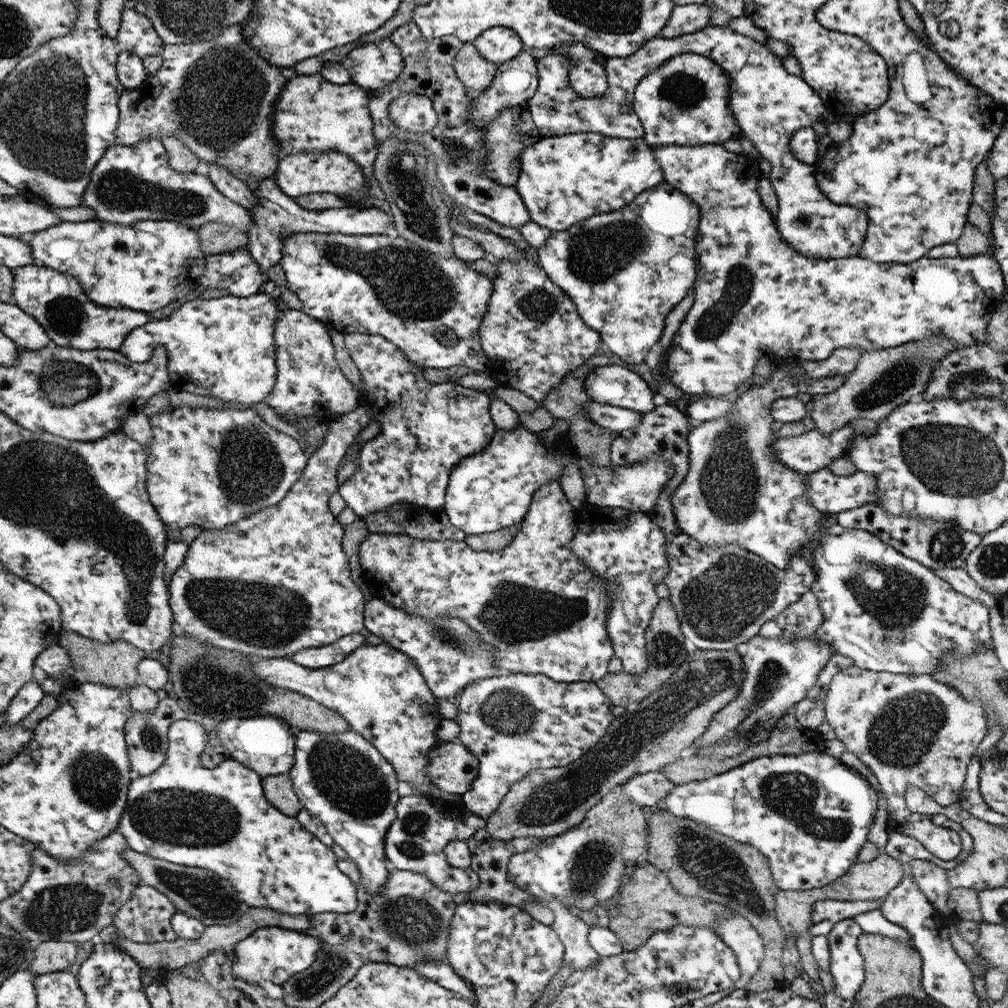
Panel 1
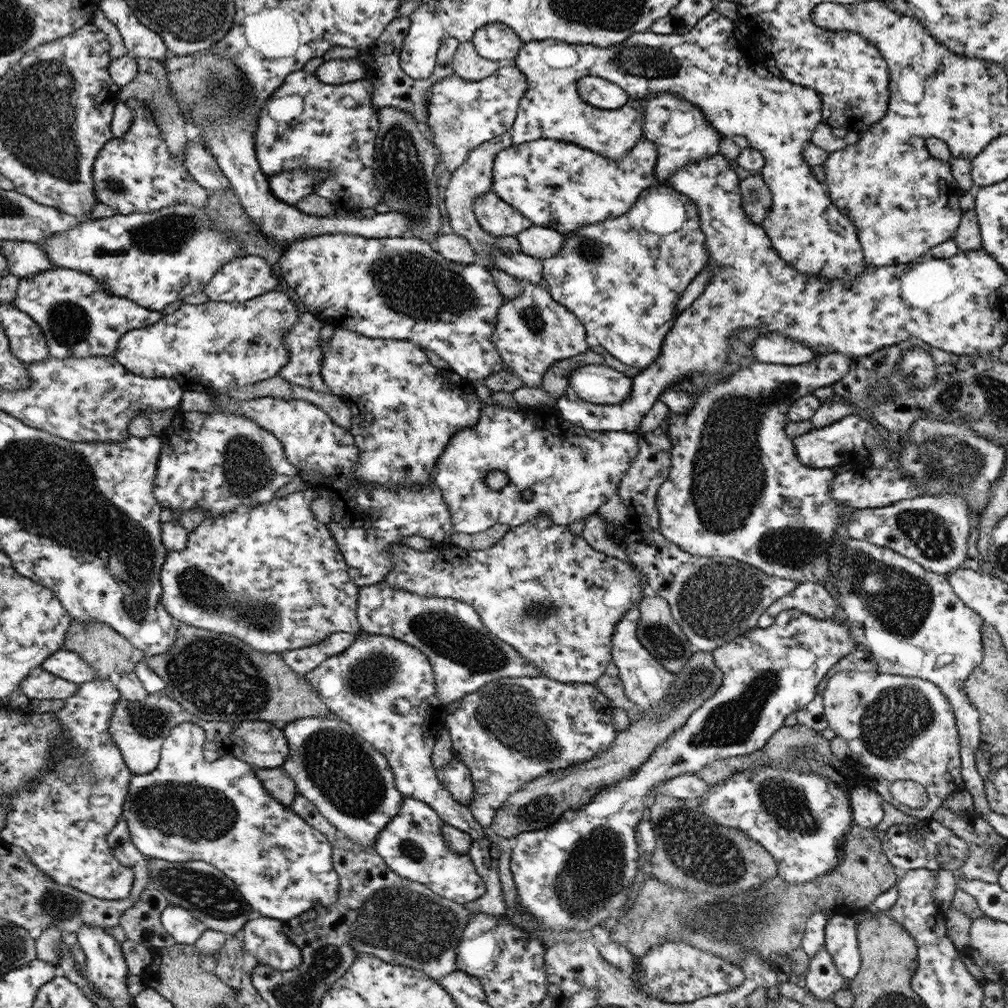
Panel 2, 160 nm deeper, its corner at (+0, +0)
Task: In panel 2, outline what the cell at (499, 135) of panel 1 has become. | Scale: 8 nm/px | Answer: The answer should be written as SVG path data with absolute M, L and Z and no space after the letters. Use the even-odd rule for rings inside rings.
M508 130L508 132L497 136L495 139L487 140L486 143L480 144L474 151L471 151L467 156L467 160L461 164L459 170L452 174L450 184L448 184L442 194L446 212L448 212L448 222L452 230L456 235L465 237L466 240L470 242L470 247L474 249L473 253L475 256L478 256L478 258L483 258L482 262L485 262L487 268L498 267L491 258L496 251L502 251L504 253L516 253L520 251L520 242L516 237L500 238L488 234L488 232L480 226L474 212L475 198L492 190L492 180L495 179L495 158L500 151L503 151L513 144L510 132L511 130Z

